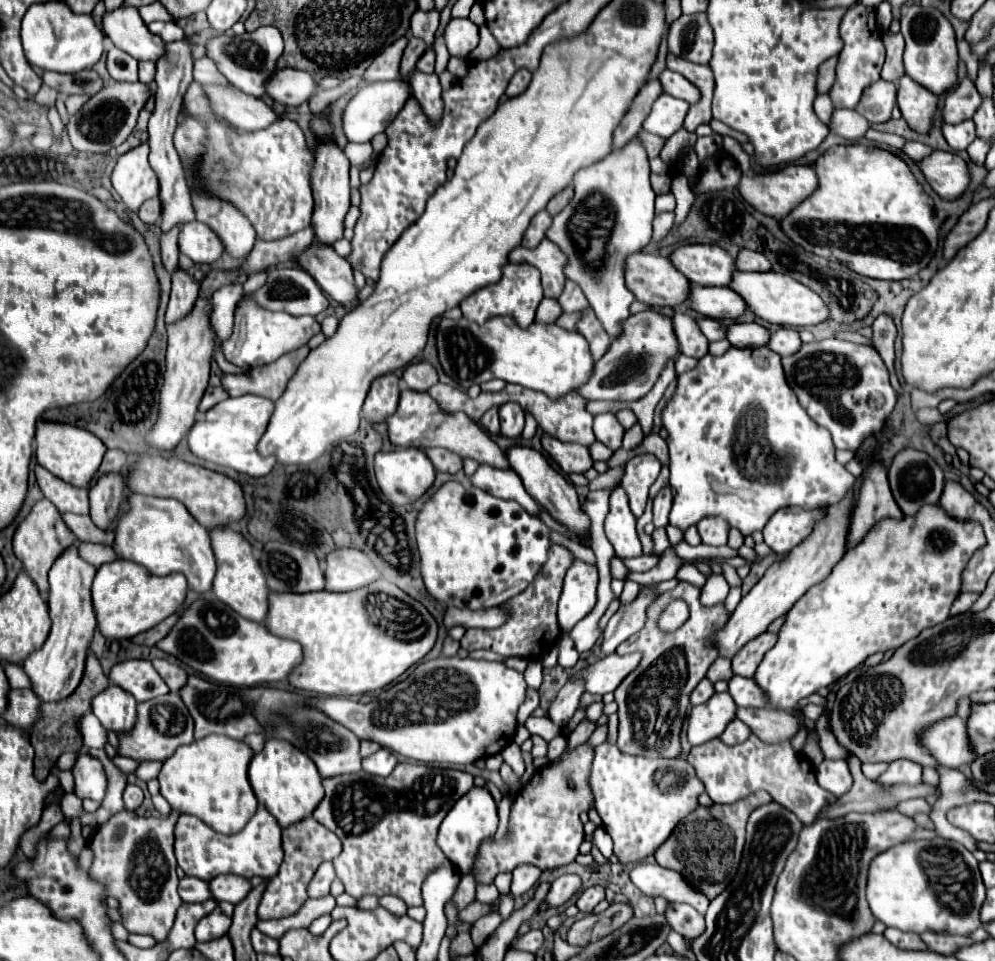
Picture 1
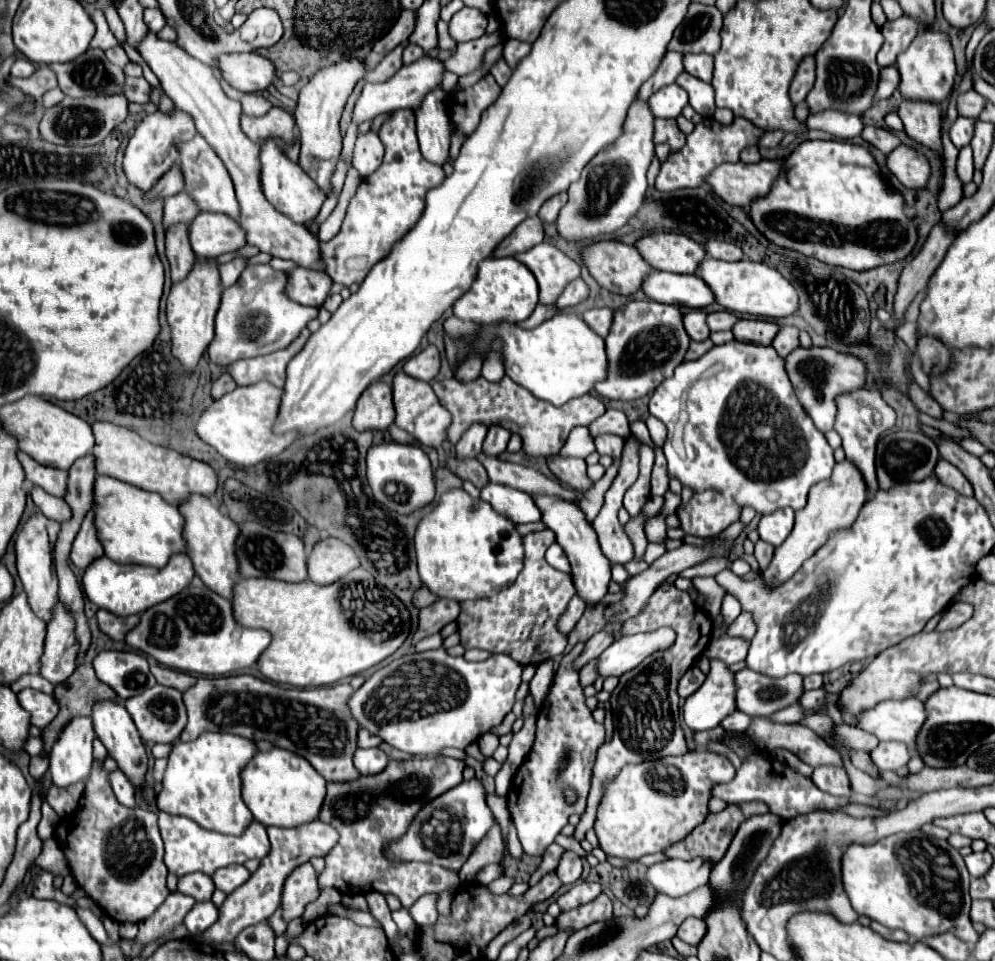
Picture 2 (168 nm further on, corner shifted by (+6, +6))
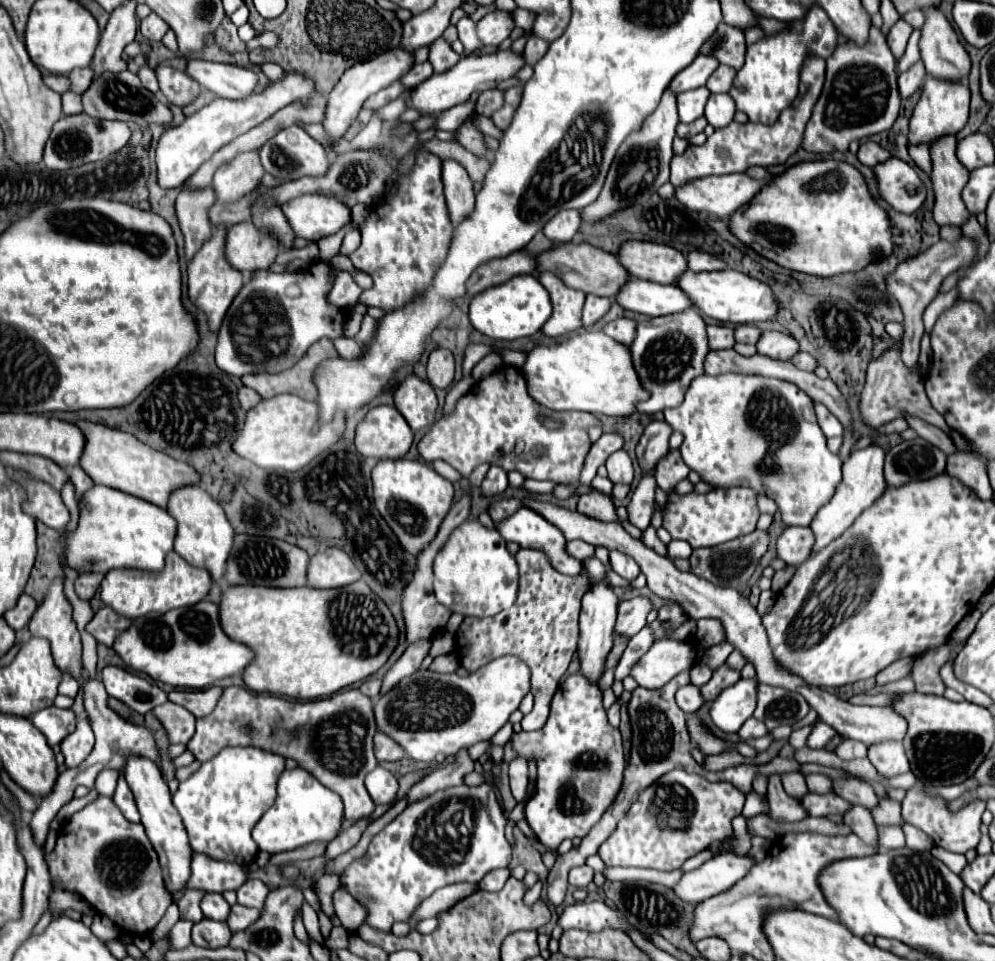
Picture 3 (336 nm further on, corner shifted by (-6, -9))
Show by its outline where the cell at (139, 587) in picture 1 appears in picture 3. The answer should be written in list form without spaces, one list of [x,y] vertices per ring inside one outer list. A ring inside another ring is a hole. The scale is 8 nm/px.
[[[173,551],[167,559],[167,567],[159,575],[147,571],[109,571],[101,581],[101,601],[115,613],[127,619],[137,619],[147,613],[167,613],[171,609],[195,605],[207,595],[209,587],[211,577],[207,575],[207,571],[191,567]]]

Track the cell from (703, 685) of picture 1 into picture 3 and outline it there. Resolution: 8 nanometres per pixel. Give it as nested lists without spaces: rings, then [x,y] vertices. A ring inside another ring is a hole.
[[[685,685],[685,687],[681,687],[681,689],[677,691],[675,699],[677,699],[677,705],[679,705],[685,713],[689,713],[689,715],[691,715],[693,711],[699,711],[701,705],[705,703],[705,699],[703,699],[703,695],[701,695],[701,689],[699,689],[697,685]]]

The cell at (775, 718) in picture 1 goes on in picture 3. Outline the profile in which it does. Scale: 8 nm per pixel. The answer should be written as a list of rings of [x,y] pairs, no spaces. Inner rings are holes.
[[[841,777],[841,779],[833,779],[833,791],[843,797],[849,803],[861,803],[865,807],[875,807],[875,791],[869,783],[855,779],[855,777]]]

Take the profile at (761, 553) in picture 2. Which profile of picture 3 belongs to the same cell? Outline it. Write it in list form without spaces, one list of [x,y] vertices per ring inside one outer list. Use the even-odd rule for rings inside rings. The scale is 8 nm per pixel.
[[[785,567],[785,569],[781,569],[781,571],[775,571],[775,575],[773,575],[773,579],[771,579],[771,591],[773,591],[773,593],[779,593],[779,591],[791,581],[791,577],[795,575],[795,569],[797,569],[797,567]]]

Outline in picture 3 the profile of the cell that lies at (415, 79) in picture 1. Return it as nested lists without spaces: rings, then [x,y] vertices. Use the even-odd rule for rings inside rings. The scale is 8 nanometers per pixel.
[[[443,159],[443,185],[445,185],[447,209],[449,209],[451,221],[455,225],[475,205],[473,183],[471,183],[465,167],[459,161]]]

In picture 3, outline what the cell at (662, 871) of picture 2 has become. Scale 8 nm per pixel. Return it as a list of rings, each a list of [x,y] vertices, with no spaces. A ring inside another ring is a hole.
[[[717,855],[705,861],[699,869],[685,873],[673,887],[673,893],[687,903],[701,903],[719,891],[733,887],[753,867],[745,855]]]

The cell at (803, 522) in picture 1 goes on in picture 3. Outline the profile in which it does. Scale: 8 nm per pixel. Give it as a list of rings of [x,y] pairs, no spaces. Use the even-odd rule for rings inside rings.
[[[787,527],[777,539],[777,557],[787,565],[801,565],[811,555],[811,543],[809,527]]]

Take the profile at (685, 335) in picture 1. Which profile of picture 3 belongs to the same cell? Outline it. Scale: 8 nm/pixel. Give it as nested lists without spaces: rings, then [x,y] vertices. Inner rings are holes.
[[[709,325],[709,327],[707,327],[707,335],[709,335],[709,349],[711,349],[711,351],[717,351],[717,349],[729,349],[729,347],[735,345],[733,329],[731,329],[731,327]]]

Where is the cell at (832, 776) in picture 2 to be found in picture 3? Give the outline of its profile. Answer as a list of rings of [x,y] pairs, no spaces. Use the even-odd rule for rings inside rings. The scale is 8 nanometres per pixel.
[[[851,805],[851,809],[845,813],[843,819],[849,827],[853,827],[853,833],[857,833],[861,839],[867,839],[869,843],[877,845],[877,829],[875,821],[871,817],[871,811],[863,805]]]

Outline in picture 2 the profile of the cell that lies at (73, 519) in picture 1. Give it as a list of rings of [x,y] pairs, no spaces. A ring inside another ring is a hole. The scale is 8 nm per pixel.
[[[31,488],[31,498],[47,518],[55,522],[65,522],[71,518],[71,508],[63,498],[51,496],[49,492],[43,492],[43,488]]]

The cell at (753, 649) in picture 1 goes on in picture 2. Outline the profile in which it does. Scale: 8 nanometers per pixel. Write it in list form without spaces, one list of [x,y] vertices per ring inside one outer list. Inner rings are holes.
[[[723,636],[723,638],[713,638],[705,654],[709,660],[723,660],[727,666],[731,666],[735,662],[745,660],[747,648],[749,648],[749,640]]]

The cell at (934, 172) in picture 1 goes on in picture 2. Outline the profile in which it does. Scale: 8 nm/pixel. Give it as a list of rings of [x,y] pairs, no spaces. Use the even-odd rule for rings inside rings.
[[[899,144],[887,154],[887,168],[905,188],[925,188],[929,180],[927,158],[905,144]]]

